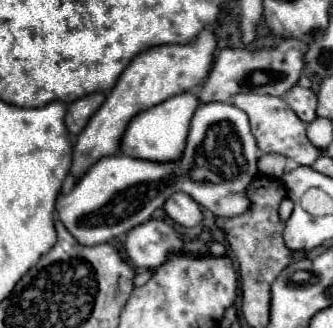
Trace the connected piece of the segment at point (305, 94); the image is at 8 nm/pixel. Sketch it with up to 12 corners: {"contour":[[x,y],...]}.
{"contour":[[294,85],[282,95],[304,123],[316,119],[316,93]]}

